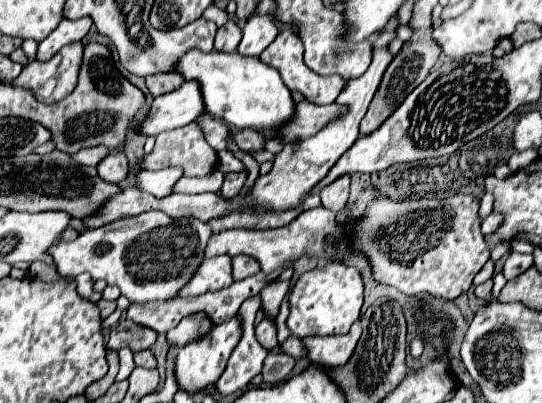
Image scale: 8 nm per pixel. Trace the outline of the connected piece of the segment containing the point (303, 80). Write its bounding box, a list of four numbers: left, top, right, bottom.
[259,29,346,105]

